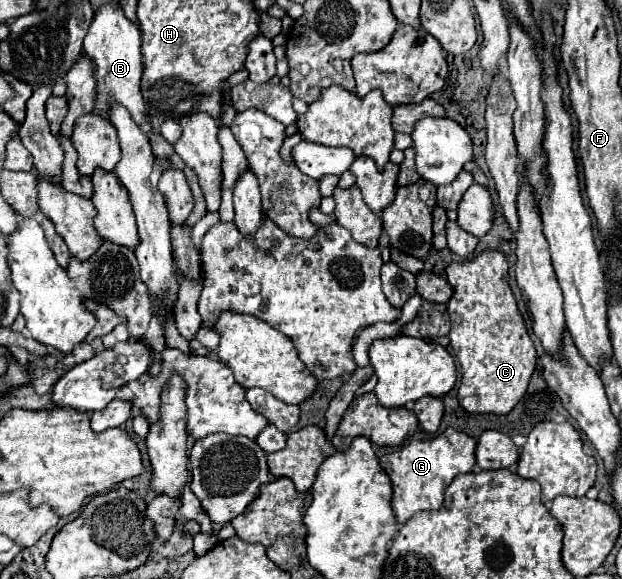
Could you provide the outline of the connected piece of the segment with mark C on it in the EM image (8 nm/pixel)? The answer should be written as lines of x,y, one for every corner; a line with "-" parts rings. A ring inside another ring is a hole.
483,251
475,259
469,259
463,263
449,263
445,273
447,273
447,281
453,287
453,297
447,303
447,311
451,319
449,339
451,339
453,353
461,365
461,385
459,385
457,399
461,407
469,413
505,415
525,395
537,361
533,341
527,333
525,321
517,309
517,301
509,287
507,259
501,251

